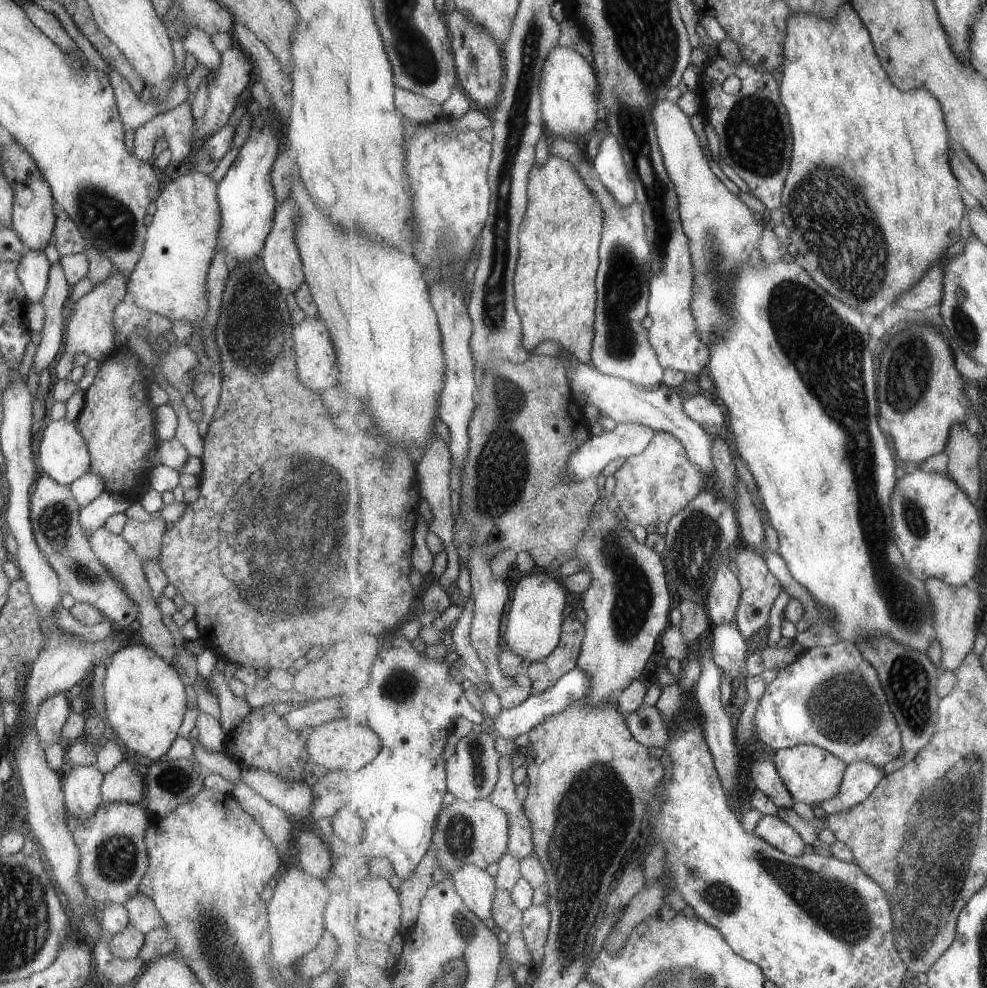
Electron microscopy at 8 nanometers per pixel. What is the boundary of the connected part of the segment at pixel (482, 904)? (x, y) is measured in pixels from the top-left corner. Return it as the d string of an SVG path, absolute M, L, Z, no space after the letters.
M476 864L456 870L452 876L468 906L484 920L494 917L498 884L495 876Z

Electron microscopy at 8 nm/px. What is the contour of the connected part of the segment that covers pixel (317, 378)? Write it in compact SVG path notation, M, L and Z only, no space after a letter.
M305 316L302 322L293 325L292 338L300 382L312 390L336 386L340 369L326 323L319 316Z

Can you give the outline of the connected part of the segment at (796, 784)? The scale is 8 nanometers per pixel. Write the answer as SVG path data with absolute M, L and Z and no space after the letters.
M802 744L794 748L780 749L775 756L778 770L797 803L822 806L825 802L836 798L843 789L849 764L822 746Z

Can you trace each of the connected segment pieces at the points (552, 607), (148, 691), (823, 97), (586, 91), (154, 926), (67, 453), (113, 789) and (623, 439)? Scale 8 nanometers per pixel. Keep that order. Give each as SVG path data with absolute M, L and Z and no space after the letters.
M546 574L527 575L515 590L504 635L506 647L520 654L528 665L548 658L563 640L566 608L568 592L560 579Z
M148 645L123 646L106 663L103 696L108 722L125 749L130 748L152 762L166 757L188 710L186 689L174 666Z
M851 2L840 10L836 20L820 18L818 14L794 14L788 20L786 50L787 61L781 86L784 104L788 106L795 134L795 153L792 170L783 194L784 206L781 210L786 215L786 224L792 230L792 240L790 240L792 245L789 248L791 255L816 278L816 282L820 282L828 292L836 294L840 300L846 300L848 306L854 306L864 314L880 316L886 306L894 304L902 292L918 286L952 248L962 243L962 220L966 216L964 214L966 206L964 194L960 190L960 179L952 166L951 151L954 143L951 130L948 128L943 102L940 102L940 99L926 88L910 90L910 92L900 90L884 68L883 59L880 58L871 30Z
M556 46L543 74L543 109L548 133L575 142L578 136L596 130L597 122L603 118L600 87L595 65L573 48Z
M138 892L126 902L125 907L129 914L129 924L140 932L148 934L151 930L158 930L158 928L166 930L164 918L158 912L154 901L148 896Z
M60 419L46 425L38 462L41 474L64 486L70 486L90 471L90 452L76 422Z
M124 760L112 770L103 774L101 786L103 802L128 802L128 804L143 804L145 798L145 776L134 763Z
M619 423L613 431L594 433L593 437L580 448L576 454L572 454L572 460L568 464L568 480L582 482L588 478L598 477L604 472L604 468L617 458L630 458L644 454L646 449L656 436L657 430L642 423Z

